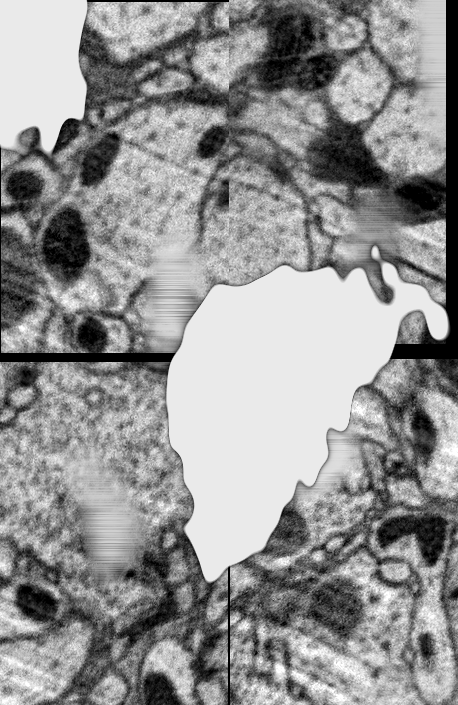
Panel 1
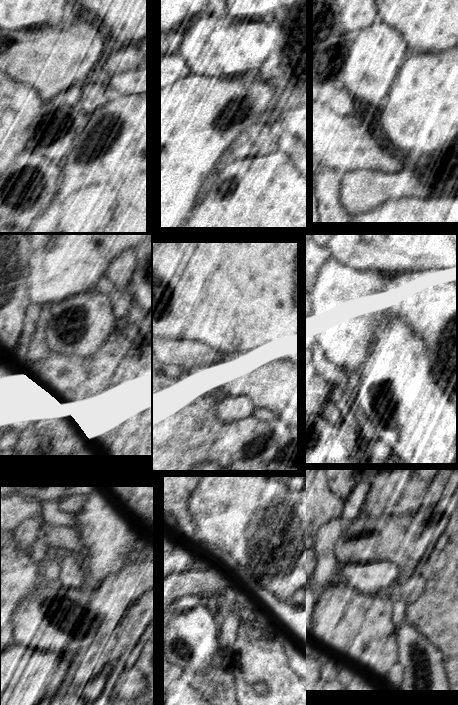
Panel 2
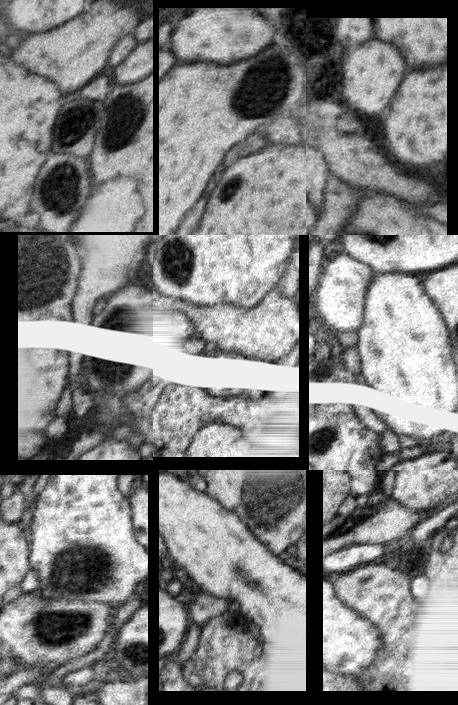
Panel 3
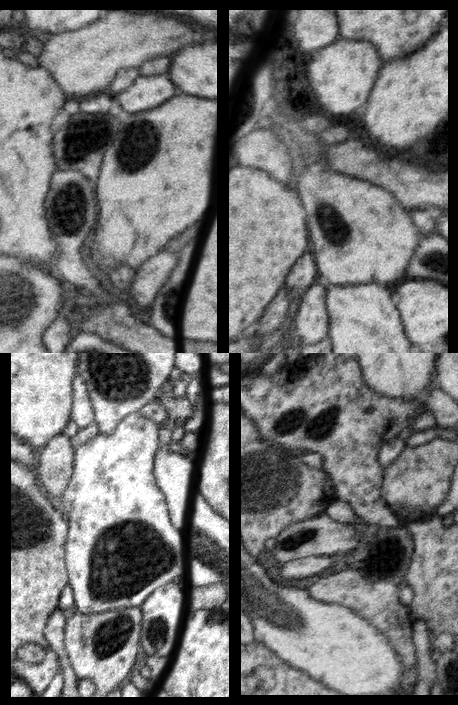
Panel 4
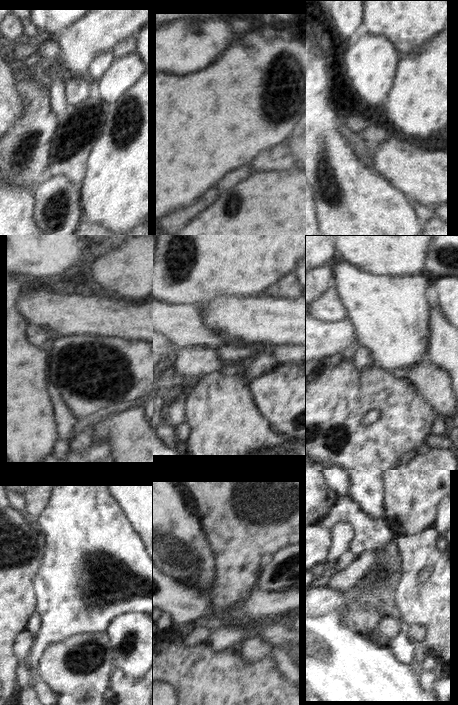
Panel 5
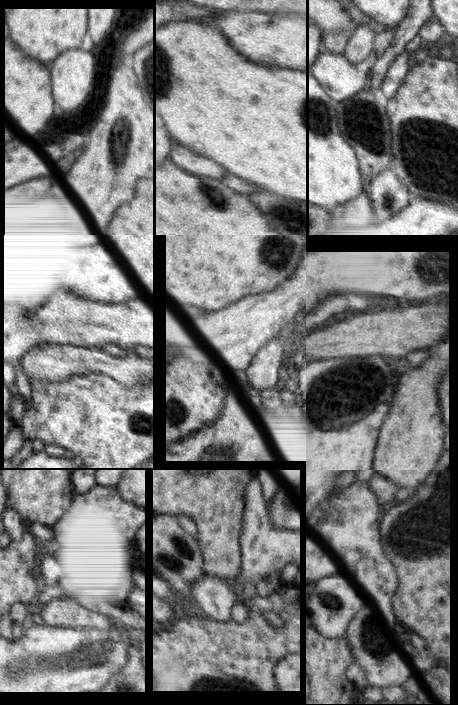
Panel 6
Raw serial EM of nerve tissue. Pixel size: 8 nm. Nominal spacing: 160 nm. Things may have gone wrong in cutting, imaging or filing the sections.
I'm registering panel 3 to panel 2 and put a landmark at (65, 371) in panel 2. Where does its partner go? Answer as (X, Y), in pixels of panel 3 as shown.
(111, 391)

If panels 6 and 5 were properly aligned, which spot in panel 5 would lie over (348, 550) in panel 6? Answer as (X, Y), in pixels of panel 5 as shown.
(84, 561)

